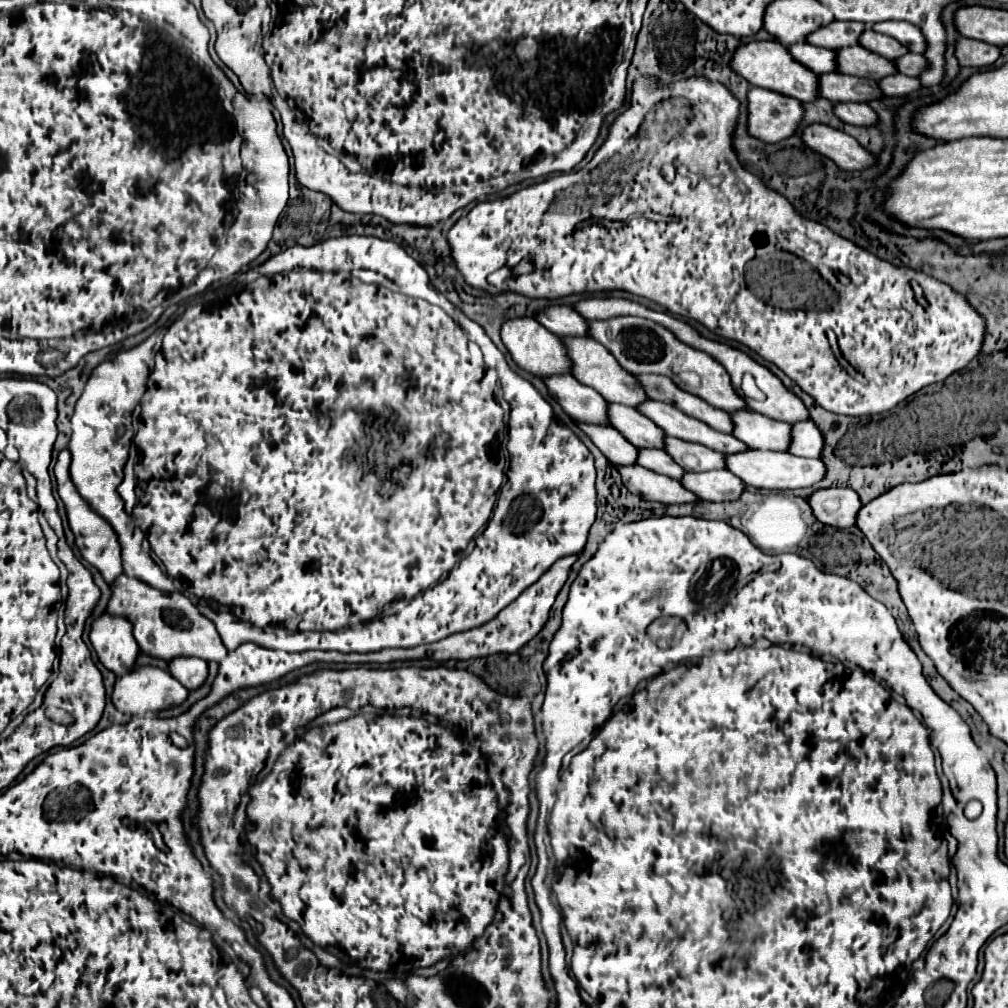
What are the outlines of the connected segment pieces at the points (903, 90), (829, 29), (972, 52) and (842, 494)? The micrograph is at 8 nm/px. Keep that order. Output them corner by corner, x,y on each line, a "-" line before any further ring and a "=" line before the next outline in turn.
897,73
895,77
889,77
889,79
883,79
879,81
879,87
885,95
893,95
893,97
907,97
915,91
919,91
923,85
917,77
907,77
907,75
901,75
=
833,21
831,25
819,29
819,33
811,33
807,41
825,49
843,49
851,45
859,45
859,37
865,31
861,21
=
965,37
957,39
957,59
963,67
991,67
1001,57
1001,49
983,41
971,41
=
819,489
809,499
813,515
835,529
855,525
857,511
861,509
859,495
853,489

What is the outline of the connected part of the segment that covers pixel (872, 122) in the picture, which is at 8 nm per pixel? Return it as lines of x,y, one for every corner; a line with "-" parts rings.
837,103
835,105
835,115
857,127
877,127
879,125
879,115
865,103

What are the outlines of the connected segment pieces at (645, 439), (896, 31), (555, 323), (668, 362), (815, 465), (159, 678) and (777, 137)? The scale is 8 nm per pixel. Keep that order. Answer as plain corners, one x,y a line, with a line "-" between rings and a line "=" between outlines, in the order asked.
613,403
611,423
637,449
665,449
665,431
637,409
=
879,21
873,25
877,33
887,33
895,37
897,41
903,41
911,49
911,53
925,53
927,51
927,41
925,35
919,27
907,21
=
549,307
535,319
559,337
589,337
589,321
571,307
=
617,317
617,319
611,319
611,321
591,321
591,333
595,333
595,341
599,341
601,345
607,345
607,349
611,349
615,359
623,367
627,367
631,373
637,373
637,375
643,375
643,373
665,375
665,377
673,379
679,389
685,391
685,389
689,389
689,385
683,385
677,379
677,373
695,371
695,373
701,375
701,387
699,389
691,387
693,395
701,397
709,405
717,407
717,409
723,409
727,413
735,413
737,409
739,411
747,409
745,399
739,393
735,393
735,389
731,385
731,379
729,379
729,373
725,371
725,367
719,361
715,361
711,355
707,355
703,351
695,351
693,347
681,343
671,331
667,331
665,327
661,327
653,321
647,321
647,319
641,319
641,317
=
749,449
747,453
727,455
727,469
735,473
739,479
743,479
745,485
753,485
757,489
773,489
773,491
811,487
817,485
827,475
827,467
821,459
805,459
791,453
755,451
755,449
=
135,667
131,673
123,673
121,679
115,683
115,691
113,691
113,705
131,717
145,717
149,711
157,713
163,709
171,709
181,705
185,699
189,697
189,691
167,671
159,669
159,667
=
753,87
749,91
749,133
767,143
779,143
797,133
805,117
801,101

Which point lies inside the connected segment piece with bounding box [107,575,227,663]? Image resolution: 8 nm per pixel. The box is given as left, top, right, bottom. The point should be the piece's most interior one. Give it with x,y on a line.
166,625

